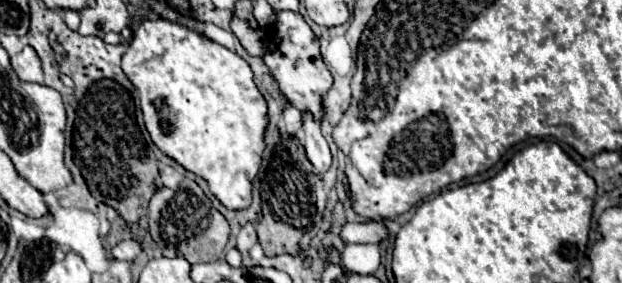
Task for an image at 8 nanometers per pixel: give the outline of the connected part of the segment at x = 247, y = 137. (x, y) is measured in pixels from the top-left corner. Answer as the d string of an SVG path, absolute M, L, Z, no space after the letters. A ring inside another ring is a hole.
M145 17L135 33L133 33L133 39L123 55L123 61L121 61L121 69L123 73L127 75L127 79L133 83L135 91L139 93L139 101L141 101L141 111L143 111L143 119L145 119L145 127L153 139L153 143L167 155L171 157L175 163L179 163L183 169L195 173L197 177L205 179L211 193L231 211L241 211L241 209L247 209L251 205L251 183L253 179L257 177L259 169L261 169L261 161L263 161L263 151L265 151L265 131L269 127L269 115L267 115L267 103L269 103L269 95L263 95L261 89L257 87L255 83L255 77L253 77L253 71L249 67L249 63L239 57L235 51L229 51L225 49L223 45L217 45L213 43L211 39L207 39L201 31L189 27L187 23L181 23L181 21L171 21L171 19L165 19L165 17Z

